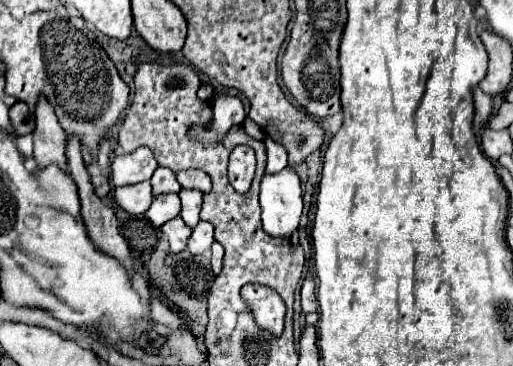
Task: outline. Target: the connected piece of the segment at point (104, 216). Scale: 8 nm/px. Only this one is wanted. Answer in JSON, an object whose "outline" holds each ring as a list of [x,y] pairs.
{"outline":[[[68,136],[66,140],[68,140],[68,142],[66,142],[66,158],[68,158],[66,164],[68,164],[68,172],[72,174],[72,178],[74,178],[76,184],[78,184],[78,194],[80,194],[80,202],[82,202],[82,218],[84,218],[84,222],[86,222],[88,234],[92,236],[92,240],[96,242],[96,246],[98,246],[100,250],[104,250],[104,252],[108,252],[110,256],[118,258],[128,270],[134,272],[134,264],[132,264],[132,260],[130,260],[128,244],[126,244],[126,240],[120,236],[120,230],[118,230],[116,214],[114,214],[114,210],[112,210],[108,204],[104,204],[104,202],[96,196],[96,192],[94,192],[94,186],[92,186],[92,182],[90,182],[90,174],[88,174],[88,170],[86,170],[86,166],[84,166],[82,156],[80,156],[80,138]]]}

